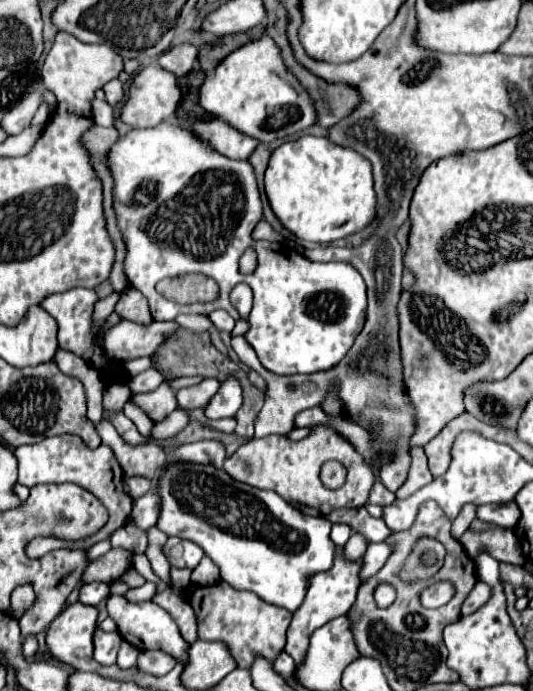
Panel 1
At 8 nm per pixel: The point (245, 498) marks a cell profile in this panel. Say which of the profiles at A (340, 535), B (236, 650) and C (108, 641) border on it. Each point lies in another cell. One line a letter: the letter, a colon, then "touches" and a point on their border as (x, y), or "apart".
A: touches (331, 536)
B: touches (257, 595)
C: apart

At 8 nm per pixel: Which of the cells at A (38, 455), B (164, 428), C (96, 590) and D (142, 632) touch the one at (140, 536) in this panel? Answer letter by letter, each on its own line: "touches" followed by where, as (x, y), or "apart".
A: touches (116, 530)
B: apart
C: apart
D: apart

